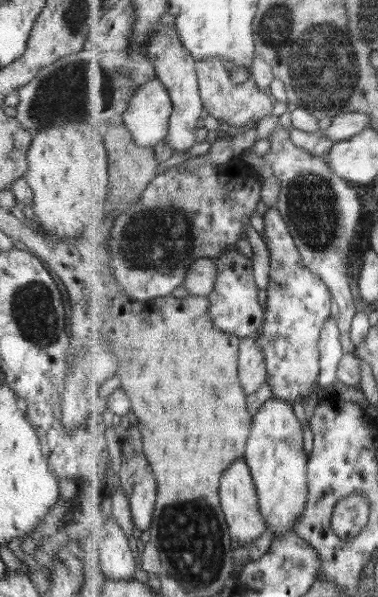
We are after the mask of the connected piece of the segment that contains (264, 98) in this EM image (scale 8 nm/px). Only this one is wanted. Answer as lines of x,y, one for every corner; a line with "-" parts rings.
221,57
198,60
202,95
209,113
227,121
232,126
249,125
251,121
258,121
271,115
275,111
276,100
269,93
269,90
264,90
255,78
245,83
236,82
232,71
225,63
226,60

